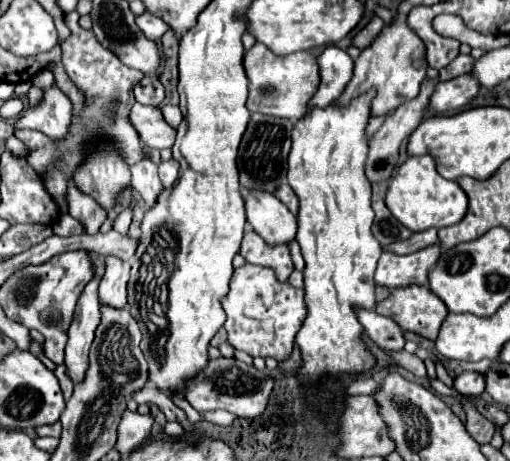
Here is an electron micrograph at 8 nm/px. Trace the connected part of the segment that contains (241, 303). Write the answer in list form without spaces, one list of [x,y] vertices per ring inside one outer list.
[[[253,264],[237,268],[229,284],[229,294],[221,300],[227,314],[225,330],[229,334],[229,344],[253,358],[275,358],[277,362],[287,360],[293,352],[295,336],[307,316],[303,296],[305,292],[301,288],[293,288],[289,282],[279,282],[271,268]]]

